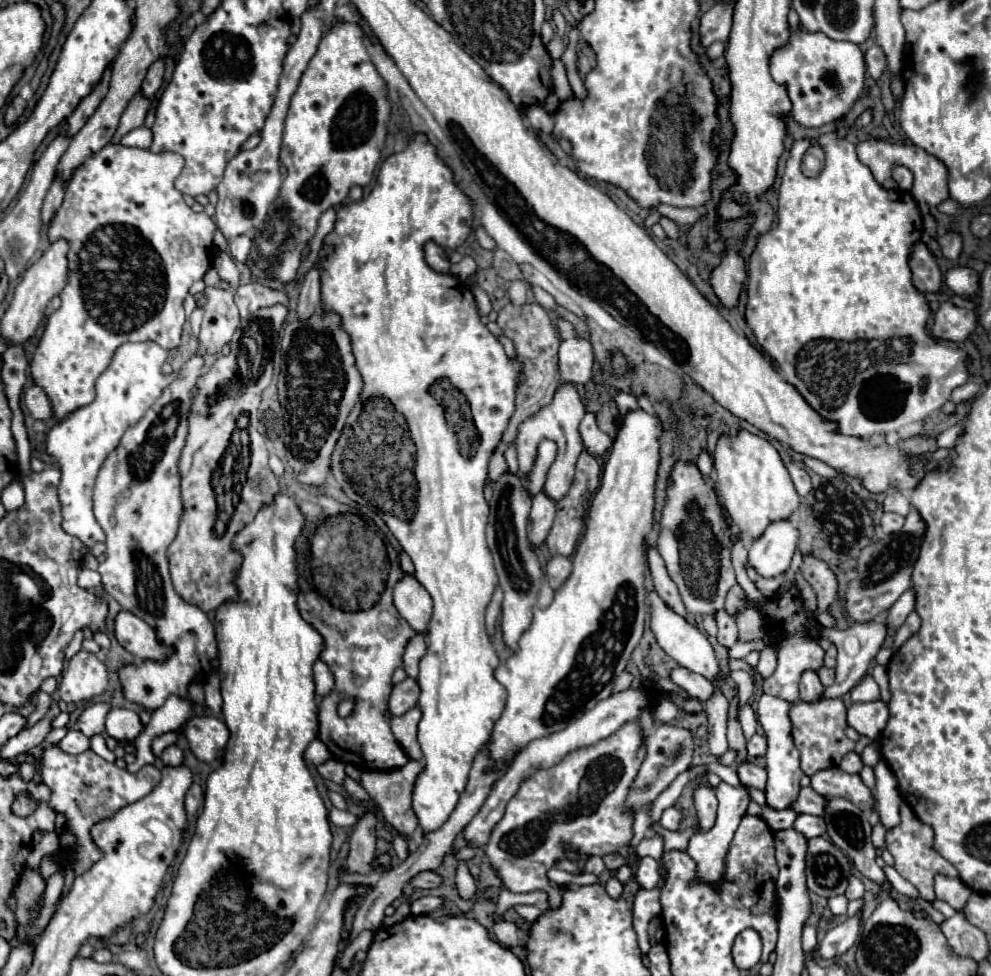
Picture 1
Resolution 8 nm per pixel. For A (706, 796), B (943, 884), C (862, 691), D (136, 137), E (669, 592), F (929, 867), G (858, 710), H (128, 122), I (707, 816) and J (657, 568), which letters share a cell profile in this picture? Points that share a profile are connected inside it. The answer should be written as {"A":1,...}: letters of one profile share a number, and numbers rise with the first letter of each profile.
{"A":1,"B":2,"C":3,"D":4,"E":5,"F":6,"G":7,"H":8,"I":1,"J":5}

